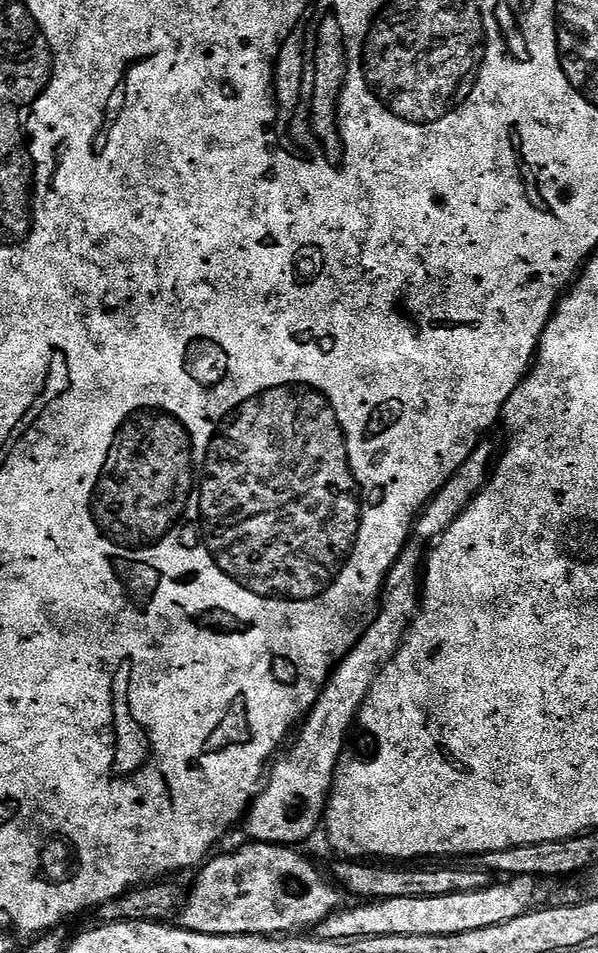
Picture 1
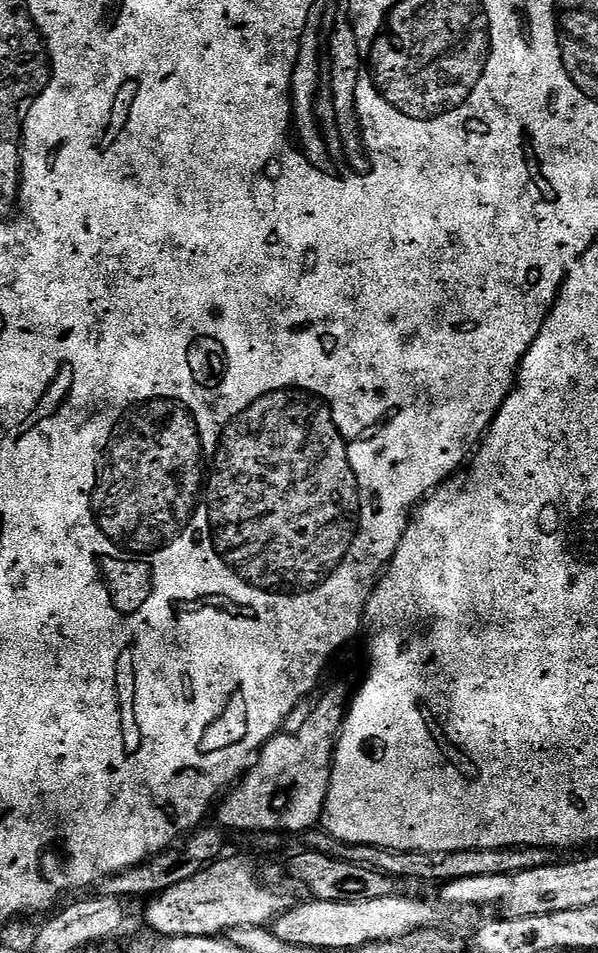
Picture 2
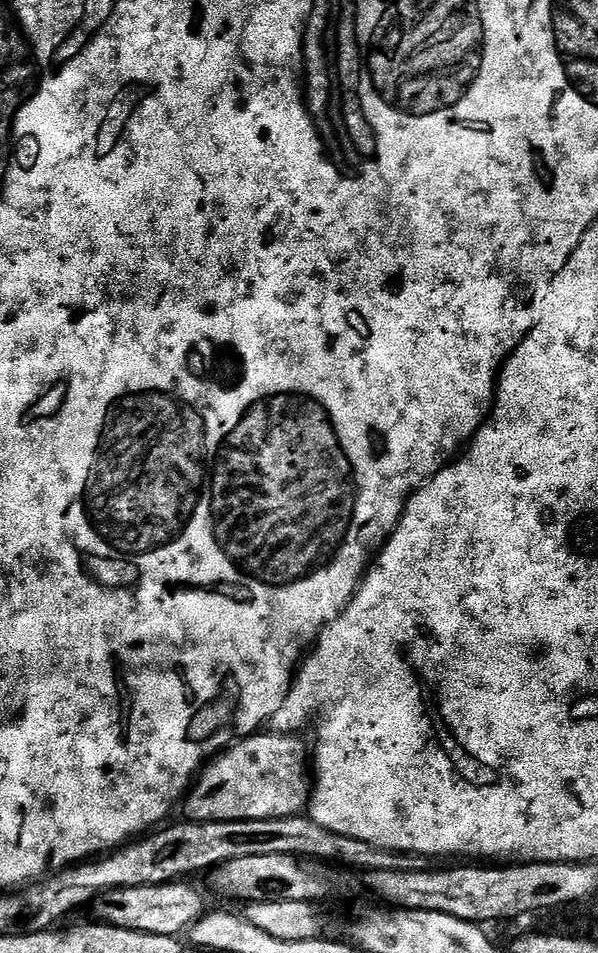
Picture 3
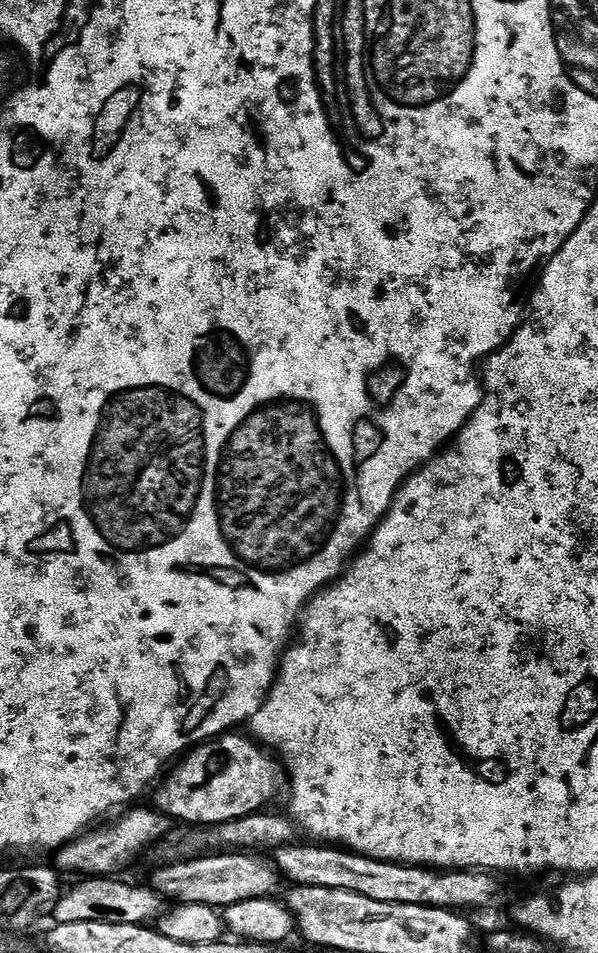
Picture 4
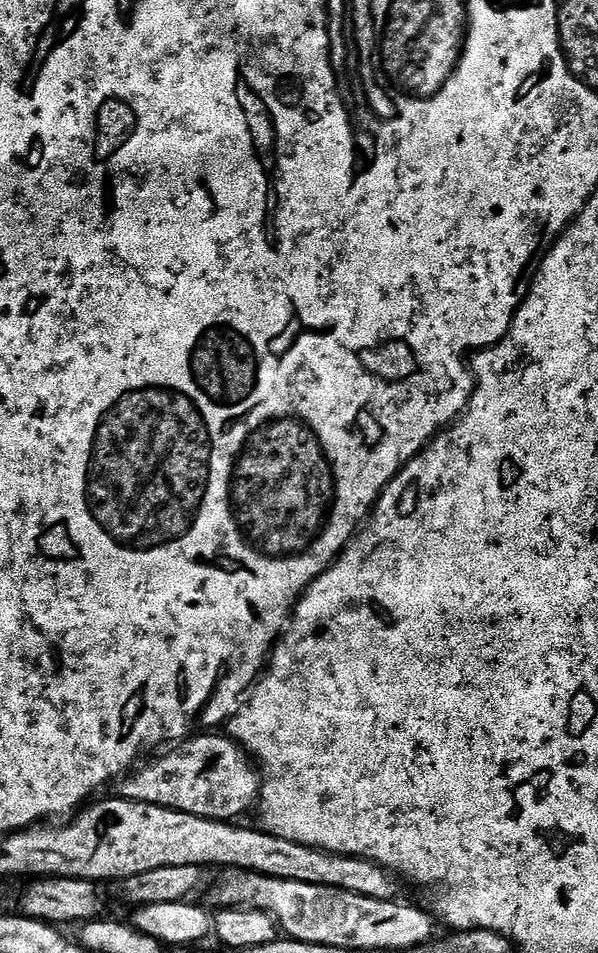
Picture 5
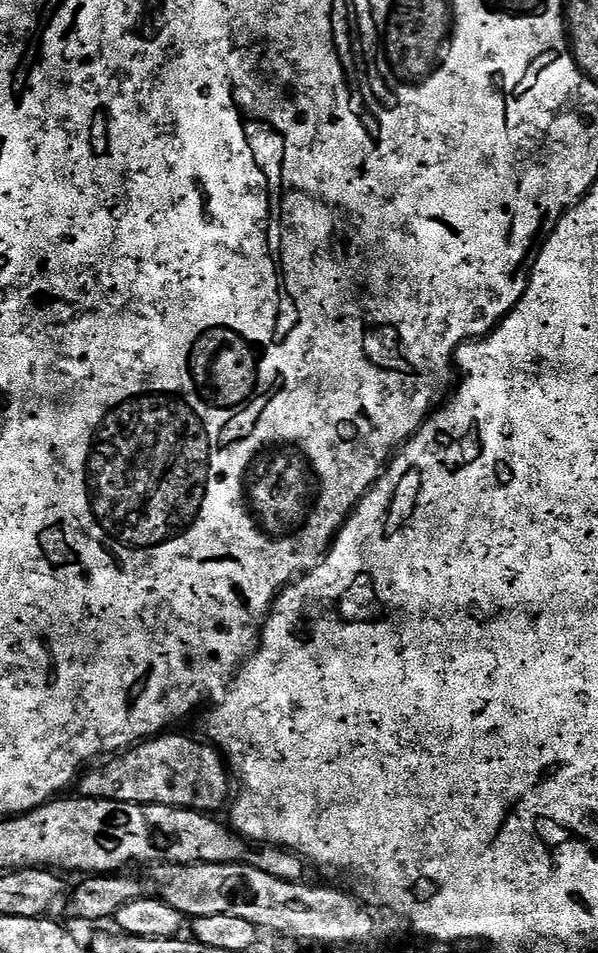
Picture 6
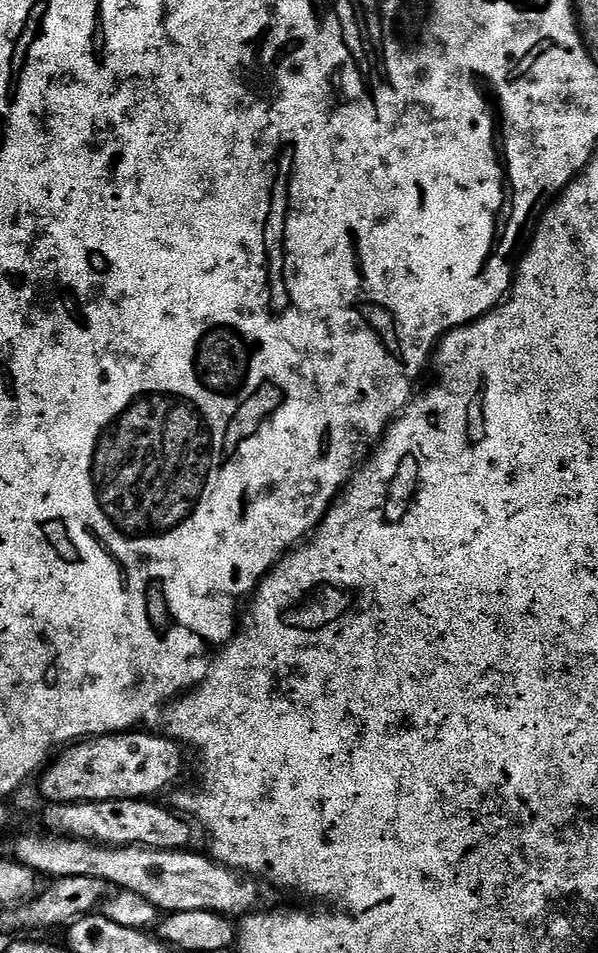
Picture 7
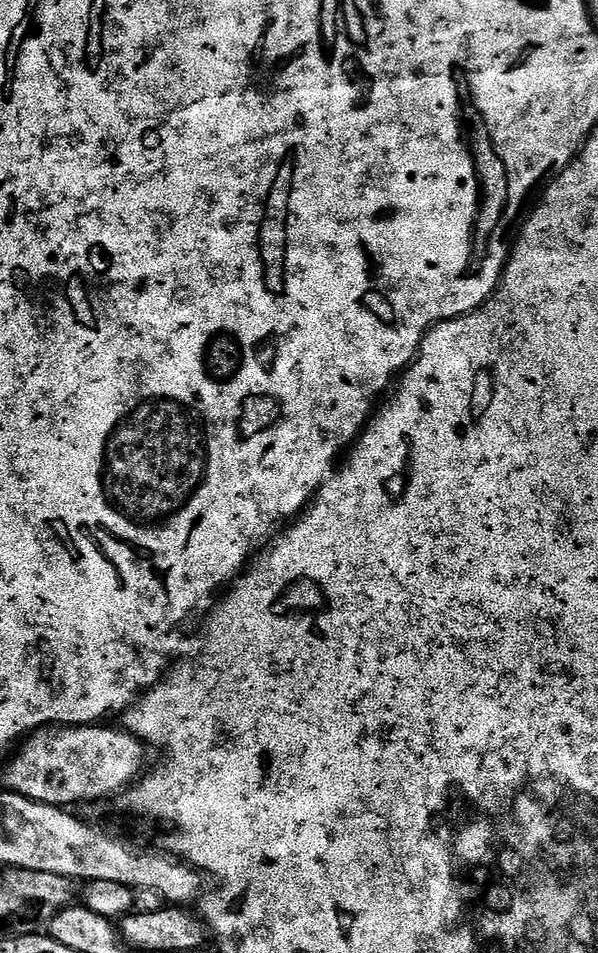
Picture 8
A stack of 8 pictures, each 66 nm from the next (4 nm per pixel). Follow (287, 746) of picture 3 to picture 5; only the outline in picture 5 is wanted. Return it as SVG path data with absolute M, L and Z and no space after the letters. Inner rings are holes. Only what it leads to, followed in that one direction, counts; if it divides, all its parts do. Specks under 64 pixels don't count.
M199 734L185 738L169 747L165 756L157 760L149 759L145 768L137 767L131 774L119 781L119 795L126 800L137 800L154 806L169 808L182 814L194 814L198 818L235 821L248 807L257 803L260 795L261 779L247 752L227 734Z

